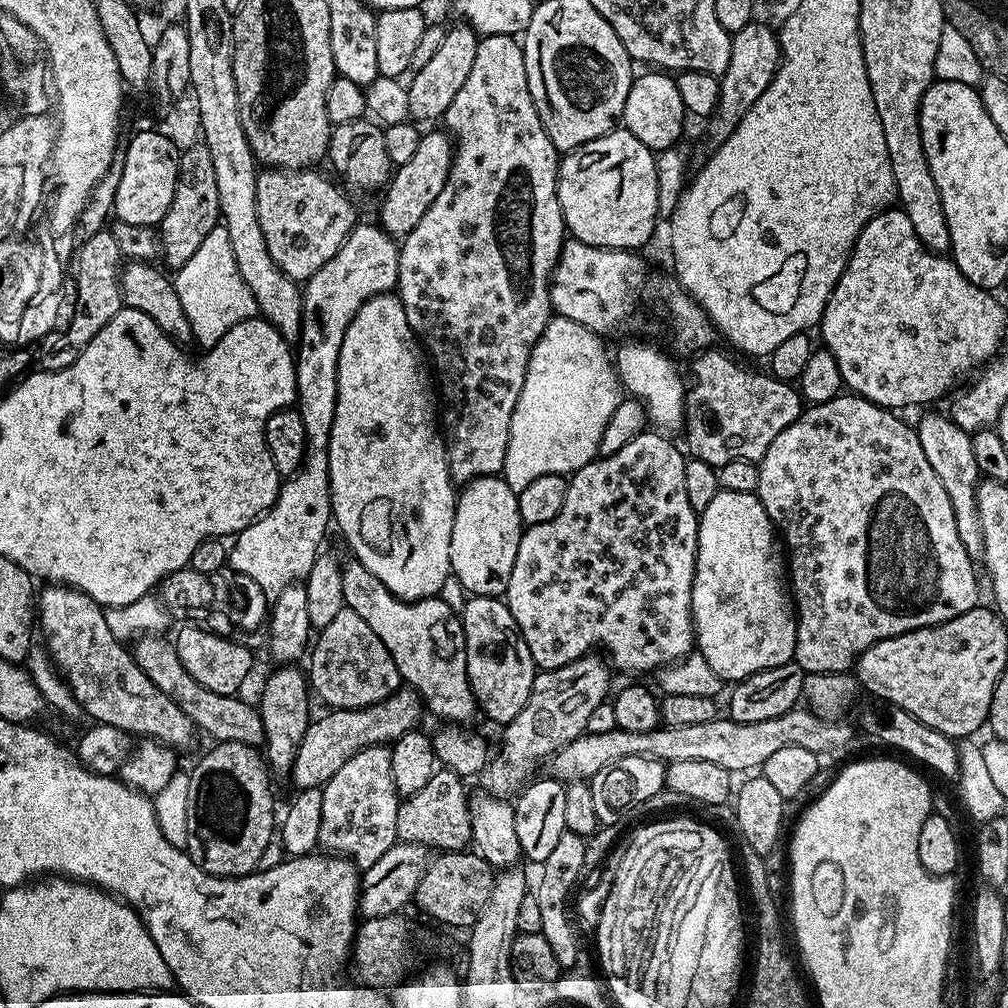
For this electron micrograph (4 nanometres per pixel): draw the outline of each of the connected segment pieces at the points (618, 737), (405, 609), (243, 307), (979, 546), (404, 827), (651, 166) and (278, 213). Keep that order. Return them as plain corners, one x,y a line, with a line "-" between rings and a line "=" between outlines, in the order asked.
793,710
778,718
769,718
767,722
743,724
734,722
730,718
717,718
710,722
697,722
695,726
657,726
649,732
627,732
616,727
606,734
597,736
585,734
579,736
577,740
570,741
554,753
550,760
552,763
551,775
561,782
588,782
591,781
594,774
598,774
598,770
602,770
602,766
610,766
610,762
618,762
618,758
630,758
631,756
661,760
665,766
674,762
714,762
714,766
722,766
730,773
744,772
743,774
748,774
753,770
763,769
766,758
770,758
770,754
774,754
775,751
782,750
782,746
802,746
802,750
823,754
823,752
832,752
835,748
840,748
843,744
851,742
853,728
851,723
849,723
850,725
840,724
844,722
818,716
811,710
800,711
=
359,562
347,565
342,574
342,594
347,608
354,610
354,614
366,618
370,622
370,630
382,638
382,646
390,650
390,658
400,672
401,681
412,691
420,695
423,707
428,708
436,716
441,716
444,722
464,722
472,715
477,715
478,705
472,694
472,687
468,681
466,670
466,642
464,641
464,626
461,617
453,608
446,606
439,598
413,600
411,602
398,599
370,570
363,568
=
223,226
210,230
210,234
206,234
202,246
198,246
198,250
194,250
190,262
186,262
186,266
175,269
174,283
178,290
178,302
182,302
182,310
186,310
186,318
190,318
192,339
197,345
201,344
201,349
213,348
222,338
222,334
226,334
231,328
238,326
238,322
246,322
257,315
256,299
238,270
238,262
234,260
234,246
230,244
230,234
=
928,412
914,427
918,434
918,442
922,442
922,451
926,453
926,462
938,474
938,482
946,490
946,498
950,498
950,506
954,510
954,522
958,526
958,538
962,538
962,546
966,546
969,556
976,558
983,553
982,526
978,522
978,502
976,486
982,477
978,470
978,462
974,462
974,446
972,437
964,432
951,418
951,415
940,412
=
433,771
432,777
412,796
403,797
398,810
397,841
422,844
429,850
463,852
472,843
472,823
468,813
465,781
457,772
=
620,126
615,130
606,133
604,136
594,138
590,142
586,142
581,148
574,148
567,153
560,162
560,174
556,182
556,196
560,200
560,209
564,215
564,227
575,239
586,242
590,246
598,246
599,248
623,248
625,250
640,250
640,247
647,242
652,236
658,224
658,174
656,173
656,159
652,149
648,148
642,142
638,142
638,138
634,138
634,134
630,134
628,129
=
264,170
256,178
258,222
270,256
291,280
307,282
346,242
358,223
356,212
344,197
343,187
335,188
316,170

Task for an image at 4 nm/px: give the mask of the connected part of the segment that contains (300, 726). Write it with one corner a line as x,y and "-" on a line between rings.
296,666
277,667
275,669
277,672
265,682
264,693
260,696
260,704
258,703
258,717
265,730
262,752
273,773
291,773
298,754
298,746
302,746
302,738
310,723
310,715
308,716
310,681
307,675
298,669

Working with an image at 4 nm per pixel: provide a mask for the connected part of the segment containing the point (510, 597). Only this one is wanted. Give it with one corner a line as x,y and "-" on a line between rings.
645,430
637,434
618,454
600,456
571,473
566,490
566,502
558,510
558,518
550,522
533,524
523,529
518,542
518,558
514,558
514,574
510,574
510,586
506,593
506,603
514,622
530,646
530,658
534,658
537,669
549,672
566,666
575,660
581,660
601,644
608,651
607,659
613,669
621,673
652,672
673,665
685,659
694,648
694,629
692,626
692,587
696,569
696,551
698,550
698,514
690,506
686,494
685,463
686,456
671,444
667,435
656,430

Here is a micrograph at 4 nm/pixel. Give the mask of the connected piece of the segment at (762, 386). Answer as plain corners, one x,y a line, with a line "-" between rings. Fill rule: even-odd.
705,350
691,361
692,364
692,384
687,385
684,393
684,427
682,436
688,439
687,451
691,453
697,460
708,463
713,466
719,466
726,462
734,462
734,458
746,458
747,460
759,461
766,454
766,450
770,450
770,442
774,442
774,438
778,438
778,434
782,434
782,430
786,430
786,426
790,426
790,422
794,422
799,418
802,411
802,397
795,387
787,380
778,380
775,376
767,371
751,372
748,368
743,368
740,364
735,364
728,356
723,356
717,350

